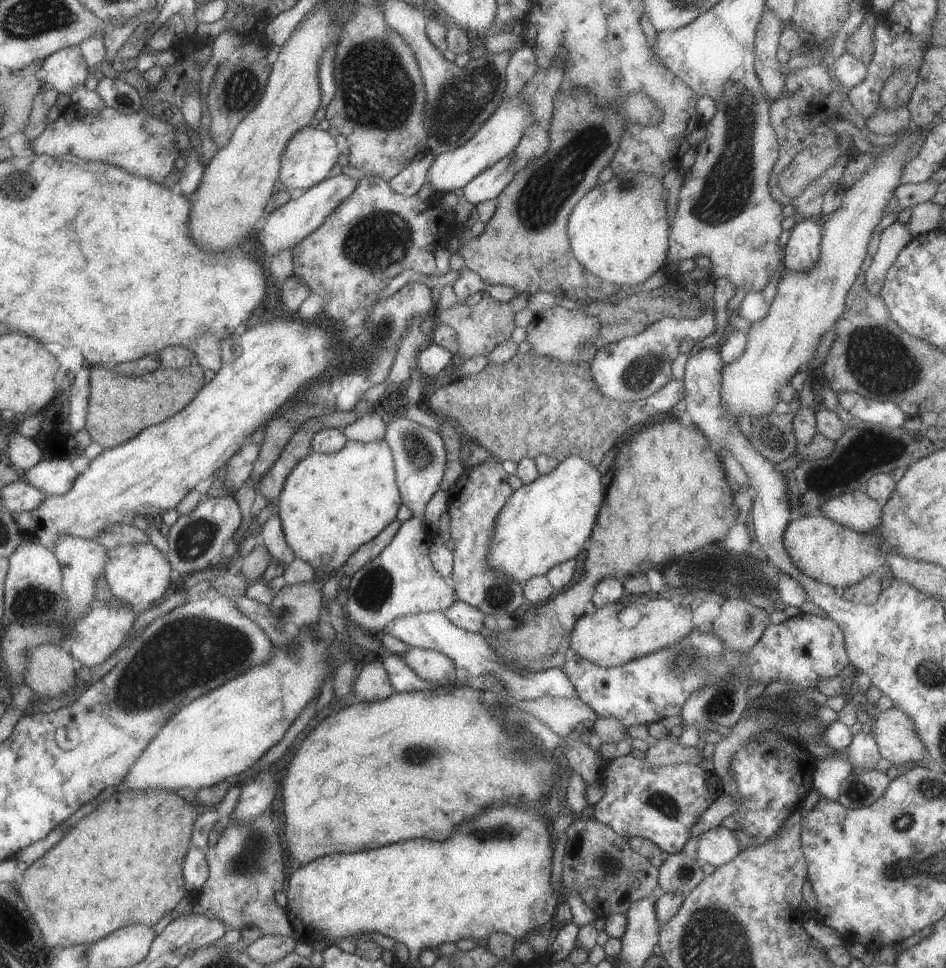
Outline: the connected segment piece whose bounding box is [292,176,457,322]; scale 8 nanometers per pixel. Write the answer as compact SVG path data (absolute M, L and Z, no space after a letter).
M381 177L361 178L357 180L353 192L341 200L313 232L292 248L292 277L323 298L325 304L320 314L337 322L341 307L352 313L372 306L377 294L403 270L414 270L425 276L436 274L433 253L438 245L446 245L456 222L454 211L443 208L437 198L419 201L416 195L406 197L393 192Z

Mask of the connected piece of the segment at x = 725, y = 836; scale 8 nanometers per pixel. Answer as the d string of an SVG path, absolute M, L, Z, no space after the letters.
M717 826L699 836L696 860L700 864L707 863L718 867L733 860L739 851L733 830Z

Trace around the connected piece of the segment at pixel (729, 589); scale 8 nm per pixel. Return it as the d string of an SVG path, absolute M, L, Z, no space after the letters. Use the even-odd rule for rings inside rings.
M719 542L707 544L693 554L685 556L683 560L677 560L671 568L663 570L666 585L670 588L689 586L689 588L709 588L719 592L718 601L726 598L745 599L751 606L761 608L765 612L772 613L775 610L783 610L785 604L777 594L777 578L780 577L780 570L773 566L769 559L756 559L746 554L738 552L732 554L730 551L722 550ZM709 576L709 578L707 578Z

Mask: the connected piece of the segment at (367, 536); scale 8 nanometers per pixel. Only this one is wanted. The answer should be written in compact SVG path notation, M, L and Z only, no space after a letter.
M384 439L362 443L347 441L333 454L315 453L312 450L293 467L284 480L276 508L287 546L295 558L301 558L315 572L327 574L341 568L352 552L377 536L395 519L402 503L397 485L391 448Z

